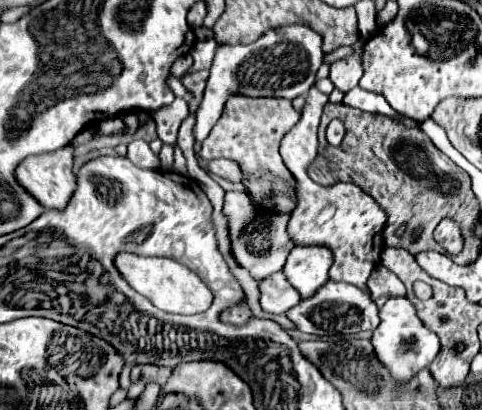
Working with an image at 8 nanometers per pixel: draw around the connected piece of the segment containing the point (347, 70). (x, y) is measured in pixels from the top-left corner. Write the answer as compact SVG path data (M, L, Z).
M358 41L354 45L356 53L352 57L346 57L342 61L332 63L330 67L330 79L336 87L356 87L360 77L362 77L362 65L360 65L360 55L362 55L362 45L364 41Z

